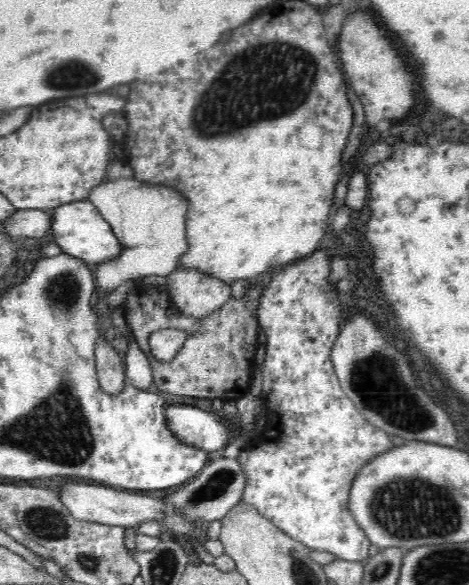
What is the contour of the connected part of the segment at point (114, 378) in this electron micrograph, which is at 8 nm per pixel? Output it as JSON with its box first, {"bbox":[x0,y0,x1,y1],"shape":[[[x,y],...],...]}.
{"bbox":[94,336,126,394],"shape":[[[103,336],[97,340],[94,353],[101,390],[109,394],[119,394],[125,386],[126,368],[123,358]]]}

